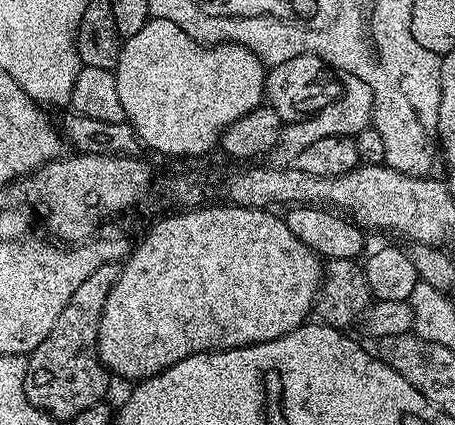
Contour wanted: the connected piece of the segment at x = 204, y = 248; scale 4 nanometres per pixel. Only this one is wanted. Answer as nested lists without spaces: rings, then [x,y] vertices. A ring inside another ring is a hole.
[[[202,204],[196,208],[186,209],[185,214],[173,214],[170,218],[161,218],[145,234],[145,239],[138,246],[132,247],[131,253],[124,259],[121,266],[119,280],[111,288],[107,296],[107,304],[103,304],[103,316],[99,322],[99,336],[97,337],[97,351],[101,357],[101,364],[110,375],[137,374],[148,376],[159,373],[162,368],[175,364],[178,358],[186,358],[195,352],[210,350],[234,350],[242,344],[266,342],[275,340],[280,334],[286,334],[296,326],[304,326],[307,322],[305,310],[312,311],[315,306],[315,295],[321,289],[323,281],[323,262],[314,254],[313,250],[295,238],[289,232],[287,224],[273,212],[266,212],[256,206],[209,206]]]

